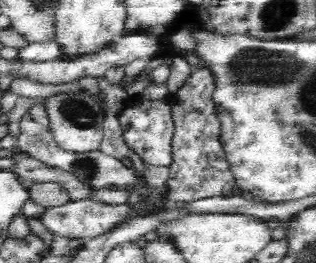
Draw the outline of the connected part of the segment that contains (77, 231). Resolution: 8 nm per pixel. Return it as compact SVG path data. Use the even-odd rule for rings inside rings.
M89 197L70 200L68 203L48 206L37 217L44 229L52 235L68 238L96 237L110 225L127 214L127 207L108 207L92 201Z

